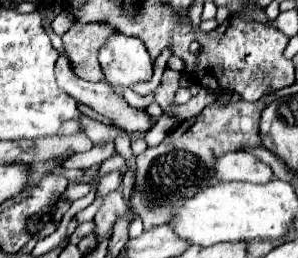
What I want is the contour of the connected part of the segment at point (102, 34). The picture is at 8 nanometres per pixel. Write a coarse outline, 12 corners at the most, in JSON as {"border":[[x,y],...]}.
{"border":[[75,25],[65,49],[77,77],[101,81],[97,51],[115,29]]}

